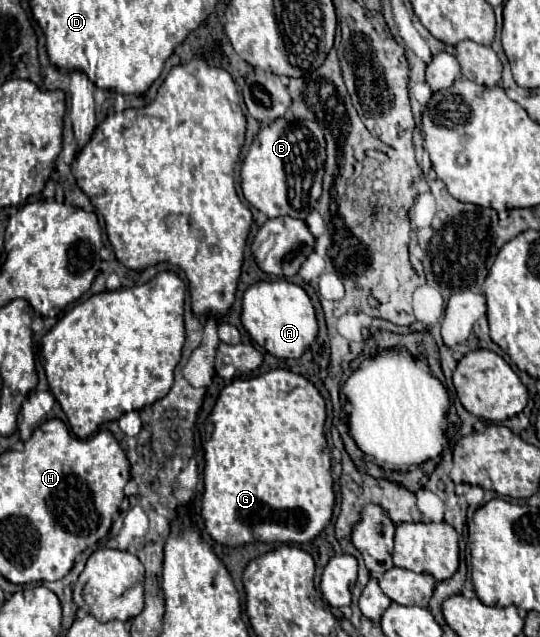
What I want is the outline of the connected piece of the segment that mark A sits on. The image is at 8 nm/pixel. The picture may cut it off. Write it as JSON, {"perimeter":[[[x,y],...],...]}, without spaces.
{"perimeter":[[[262,280],[242,296],[242,326],[252,340],[276,358],[300,358],[318,334],[316,308],[304,288],[290,280]]]}

